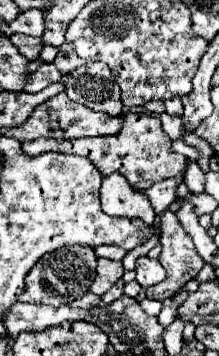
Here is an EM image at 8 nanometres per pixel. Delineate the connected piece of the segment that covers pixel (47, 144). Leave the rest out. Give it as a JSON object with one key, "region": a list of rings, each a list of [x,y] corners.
{"region":[[[127,112],[123,114],[125,124],[119,134],[115,136],[101,136],[101,138],[79,138],[79,140],[53,140],[53,138],[37,138],[33,142],[21,144],[23,152],[29,156],[41,154],[41,152],[65,152],[65,154],[77,154],[89,158],[97,170],[107,176],[111,172],[121,172],[133,186],[137,188],[149,188],[155,182],[161,182],[165,178],[175,178],[175,174],[181,174],[187,166],[187,158],[171,150],[171,140],[161,128],[161,120],[155,114],[135,114]]]}

